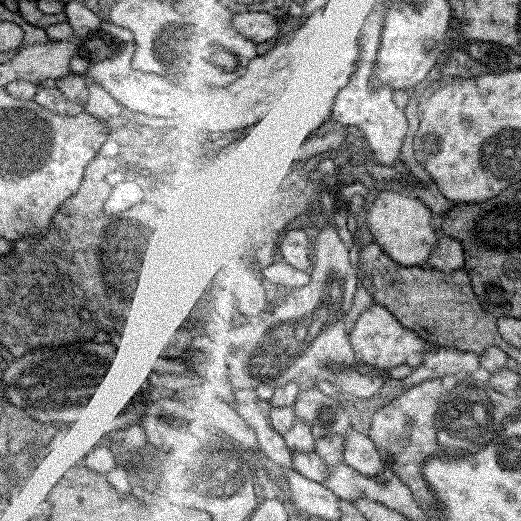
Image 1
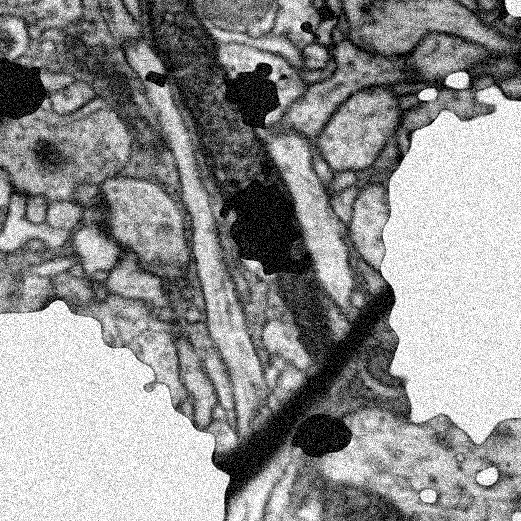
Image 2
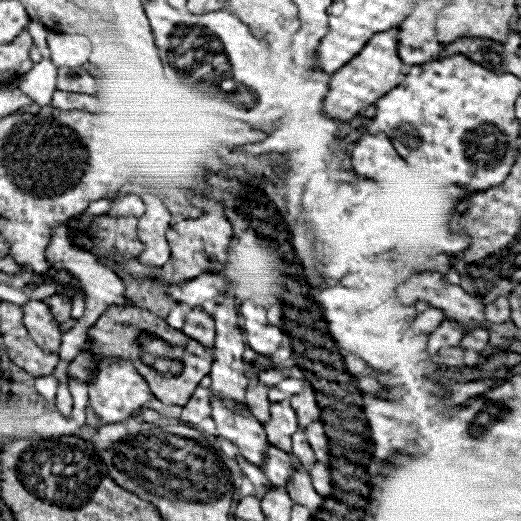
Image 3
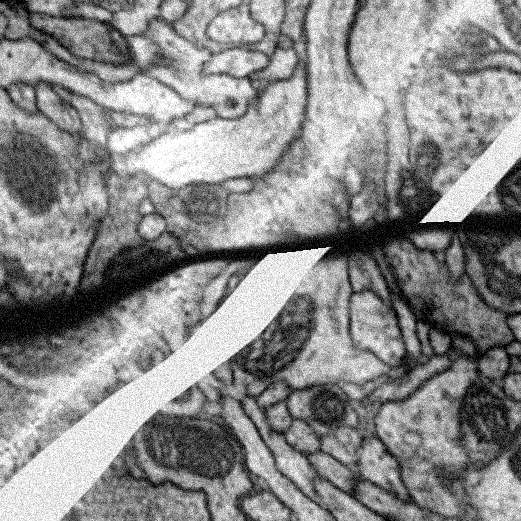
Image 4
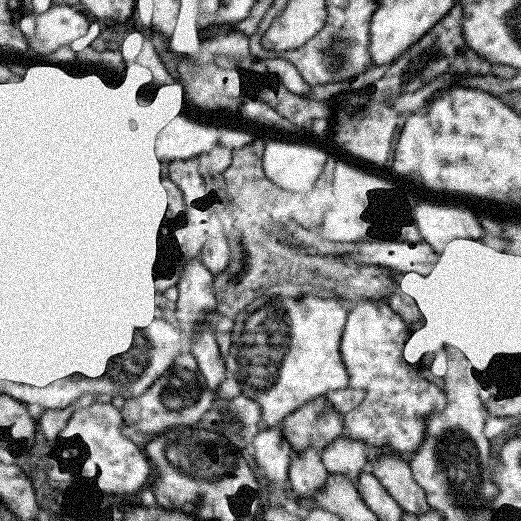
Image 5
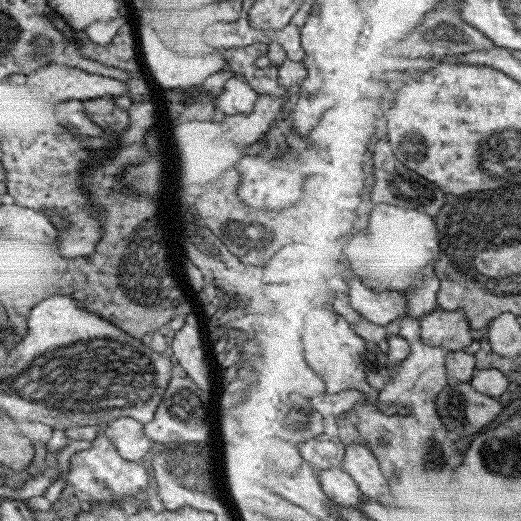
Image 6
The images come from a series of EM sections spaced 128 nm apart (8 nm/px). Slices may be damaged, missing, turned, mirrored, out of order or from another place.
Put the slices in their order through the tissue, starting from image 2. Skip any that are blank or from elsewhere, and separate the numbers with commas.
2, 3, 1, 4, 6, 5

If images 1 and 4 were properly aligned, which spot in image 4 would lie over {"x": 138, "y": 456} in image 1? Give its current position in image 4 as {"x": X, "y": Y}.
{"x": 112, "y": 386}

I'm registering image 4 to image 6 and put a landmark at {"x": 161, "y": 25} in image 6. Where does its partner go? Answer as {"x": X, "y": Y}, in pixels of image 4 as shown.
{"x": 160, "y": 22}

